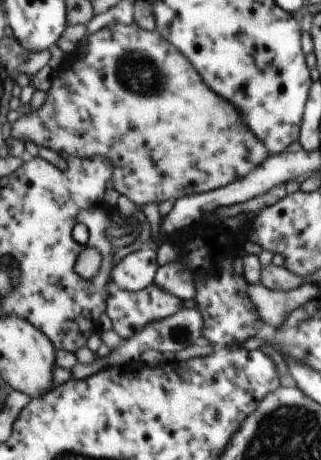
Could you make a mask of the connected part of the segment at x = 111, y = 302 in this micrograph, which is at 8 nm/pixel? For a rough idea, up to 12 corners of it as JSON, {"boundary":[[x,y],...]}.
{"boundary":[[111,284],[105,314],[126,340],[173,316],[182,300],[154,284],[136,293]]}

